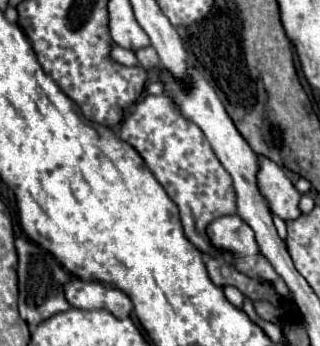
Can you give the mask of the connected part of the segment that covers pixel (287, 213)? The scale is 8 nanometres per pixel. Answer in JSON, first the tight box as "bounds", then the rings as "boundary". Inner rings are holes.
{"bounds":[258,157,302,221],"boundary":[[[260,157],[260,171],[258,171],[258,187],[270,203],[274,215],[292,221],[302,215],[300,211],[300,193],[284,175],[284,171],[270,159]]]}

